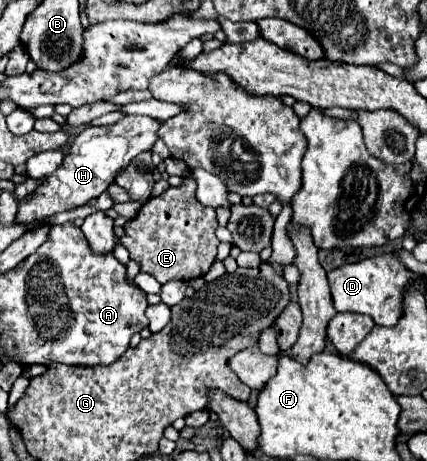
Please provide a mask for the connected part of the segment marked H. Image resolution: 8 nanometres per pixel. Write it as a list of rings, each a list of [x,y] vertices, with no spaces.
[[[126,115],[118,123],[102,125],[102,127],[86,127],[80,131],[68,147],[64,155],[64,163],[52,173],[40,179],[40,185],[18,201],[16,211],[16,225],[24,225],[26,231],[34,231],[40,225],[48,223],[54,215],[62,211],[70,211],[76,207],[86,205],[92,199],[98,199],[116,179],[116,175],[128,167],[128,163],[144,153],[150,151],[152,145],[158,141],[158,127],[162,121],[142,115]]]

